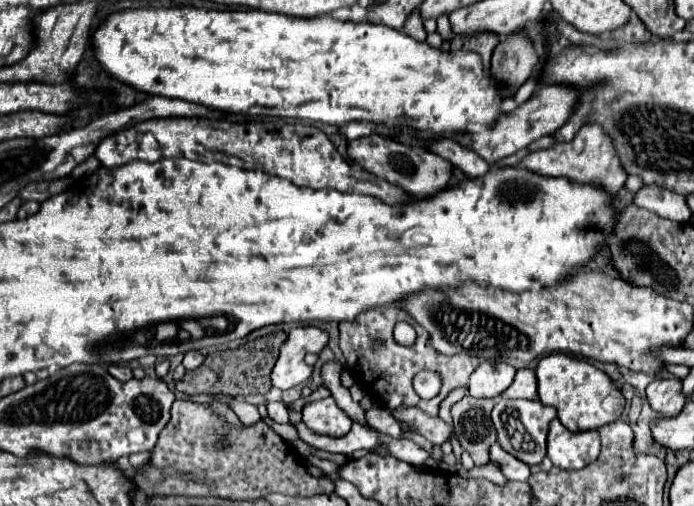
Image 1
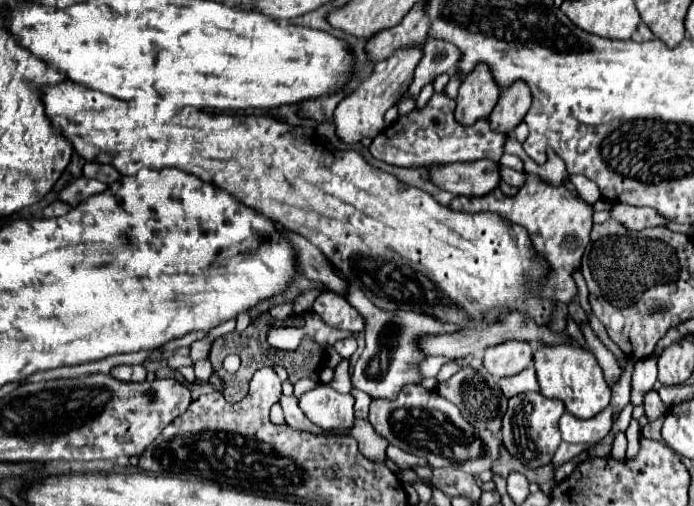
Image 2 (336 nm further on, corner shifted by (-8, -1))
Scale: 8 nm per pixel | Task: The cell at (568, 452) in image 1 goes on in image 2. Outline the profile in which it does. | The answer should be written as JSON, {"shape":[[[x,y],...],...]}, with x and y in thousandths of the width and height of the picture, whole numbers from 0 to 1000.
{"shape":[[[869,808],[852,828],[831,828],[823,816],[811,816],[805,828],[805,852],[811,872],[817,875],[846,875],[846,872],[866,872],[883,844],[880,808]]]}

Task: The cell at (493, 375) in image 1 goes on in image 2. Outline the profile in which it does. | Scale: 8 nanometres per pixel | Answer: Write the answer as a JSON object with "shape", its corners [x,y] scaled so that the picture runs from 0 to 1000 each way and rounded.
{"shape":[[[728,674],[699,694],[699,729],[713,745],[751,737],[768,713],[768,690],[756,674]]]}

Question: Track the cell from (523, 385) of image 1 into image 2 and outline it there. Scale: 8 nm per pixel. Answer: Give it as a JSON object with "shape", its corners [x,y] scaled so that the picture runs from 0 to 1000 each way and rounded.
{"shape":[[[762,721],[748,741],[719,749],[719,765],[728,777],[728,785],[739,785],[739,781],[756,777],[756,773],[777,773],[777,757],[774,757],[774,745],[771,745],[771,725]]]}

